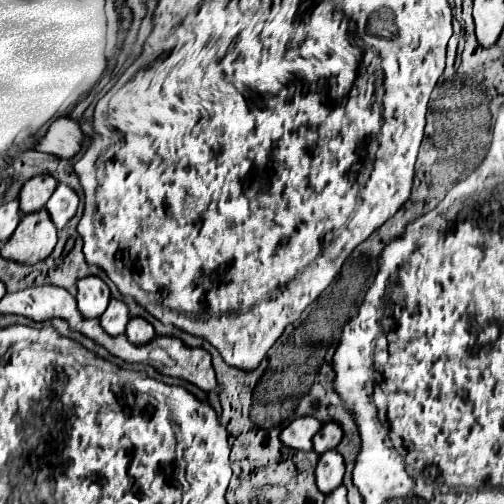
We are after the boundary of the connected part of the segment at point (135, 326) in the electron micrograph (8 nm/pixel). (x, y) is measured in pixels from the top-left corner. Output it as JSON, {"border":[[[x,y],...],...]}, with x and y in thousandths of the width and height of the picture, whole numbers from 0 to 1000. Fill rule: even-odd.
{"border":[[[260,631],[248,663],[252,663],[252,675],[260,675],[260,683],[296,683],[308,671],[304,647],[284,631]]]}

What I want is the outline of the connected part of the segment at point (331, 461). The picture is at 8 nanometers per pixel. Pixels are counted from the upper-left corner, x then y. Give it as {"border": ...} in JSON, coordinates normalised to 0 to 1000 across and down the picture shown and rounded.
{"border":[[[669,893],[645,897],[625,929],[625,956],[629,968],[641,980],[661,976],[669,964],[677,964],[681,956],[681,940],[685,940],[685,921],[681,921],[681,905]]]}

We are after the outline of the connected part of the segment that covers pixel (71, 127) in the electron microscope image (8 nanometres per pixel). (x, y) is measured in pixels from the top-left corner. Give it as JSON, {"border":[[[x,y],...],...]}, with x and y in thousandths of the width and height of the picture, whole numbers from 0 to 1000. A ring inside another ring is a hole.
{"border":[[[113,234],[97,250],[93,266],[65,290],[65,298],[129,317],[129,313],[145,313],[157,302],[161,274],[165,274],[165,266],[161,266],[157,246],[149,238]]]}

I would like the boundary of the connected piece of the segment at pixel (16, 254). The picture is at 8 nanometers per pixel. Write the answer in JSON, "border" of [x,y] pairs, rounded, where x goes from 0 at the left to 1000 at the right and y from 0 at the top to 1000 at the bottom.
{"border":[[[93,417],[50,425],[30,456],[30,468],[14,476],[2,492],[10,516],[30,516],[34,524],[73,524],[89,516],[113,484],[113,452],[101,444]]]}

